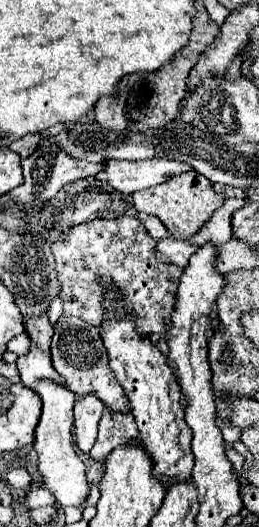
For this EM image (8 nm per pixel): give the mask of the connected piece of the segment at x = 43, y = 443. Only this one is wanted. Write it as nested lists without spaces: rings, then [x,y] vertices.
[[[39,381],[35,387],[35,393],[43,401],[43,413],[35,429],[35,443],[33,447],[39,453],[39,475],[43,477],[45,489],[49,489],[59,505],[81,505],[89,493],[87,479],[85,479],[85,465],[77,455],[77,449],[73,447],[73,405],[75,395],[63,387],[55,385],[53,381]]]

